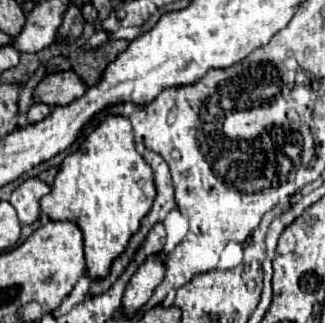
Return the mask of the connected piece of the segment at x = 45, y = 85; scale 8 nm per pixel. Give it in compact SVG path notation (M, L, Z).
M74 71L48 73L34 89L34 103L46 103L50 107L68 105L70 101L82 97L86 85Z

